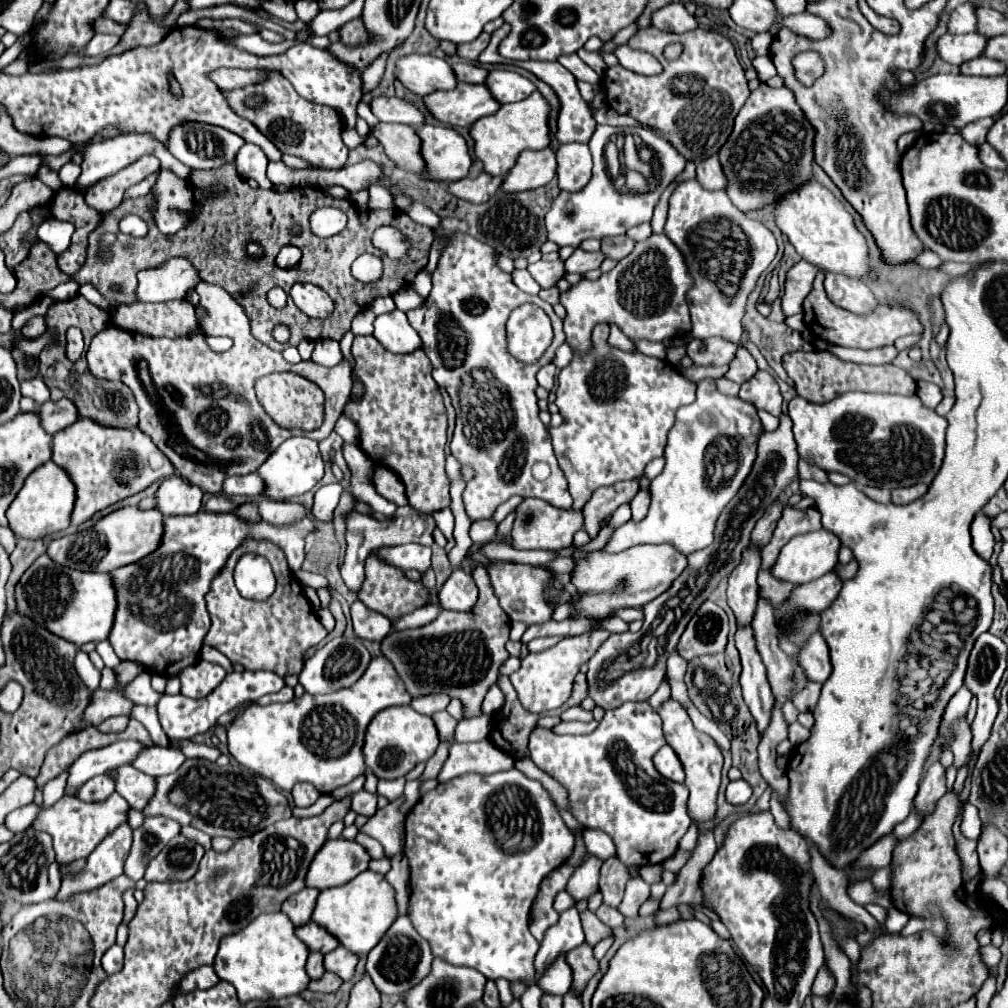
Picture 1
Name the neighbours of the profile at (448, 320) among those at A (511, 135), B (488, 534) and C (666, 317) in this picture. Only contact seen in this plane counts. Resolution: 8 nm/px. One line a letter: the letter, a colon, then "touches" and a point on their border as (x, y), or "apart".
A: apart
B: touches (482, 519)
C: touches (563, 330)

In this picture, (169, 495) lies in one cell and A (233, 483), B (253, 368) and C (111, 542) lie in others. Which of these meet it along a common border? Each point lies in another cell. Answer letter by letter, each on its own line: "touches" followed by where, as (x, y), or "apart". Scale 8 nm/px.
A: apart
B: touches (191, 483)
C: touches (159, 512)

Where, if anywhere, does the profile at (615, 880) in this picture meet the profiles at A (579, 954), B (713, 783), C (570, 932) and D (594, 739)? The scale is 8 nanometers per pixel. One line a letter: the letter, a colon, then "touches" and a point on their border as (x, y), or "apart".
A: apart
B: apart
C: apart
D: touches (622, 862)

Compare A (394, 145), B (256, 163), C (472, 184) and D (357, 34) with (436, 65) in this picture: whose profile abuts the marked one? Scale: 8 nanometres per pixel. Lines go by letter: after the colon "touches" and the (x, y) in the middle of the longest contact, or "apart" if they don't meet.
A: apart
B: apart
C: apart
D: apart

